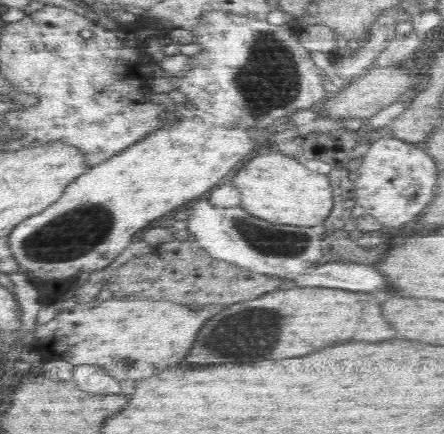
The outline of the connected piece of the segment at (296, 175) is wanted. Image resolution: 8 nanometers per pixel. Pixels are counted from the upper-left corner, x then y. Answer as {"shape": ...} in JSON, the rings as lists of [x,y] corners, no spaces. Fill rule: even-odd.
{"shape":[[[259,151],[230,180],[240,192],[240,206],[269,222],[320,228],[333,208],[333,193],[327,176],[307,170],[295,158],[280,152]]]}

